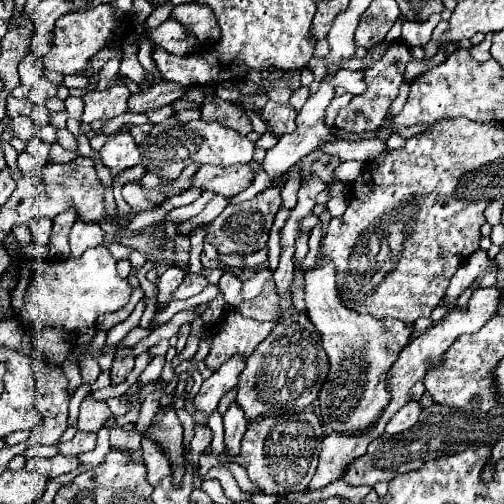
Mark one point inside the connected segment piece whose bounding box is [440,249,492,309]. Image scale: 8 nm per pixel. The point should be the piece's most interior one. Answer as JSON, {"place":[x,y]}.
{"place":[473,267]}

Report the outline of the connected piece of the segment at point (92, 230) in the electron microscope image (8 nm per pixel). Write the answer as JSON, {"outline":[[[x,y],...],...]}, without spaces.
{"outline":[[[76,221],[72,231],[70,231],[70,247],[72,247],[72,257],[82,257],[84,249],[98,247],[104,241],[104,231],[96,223],[88,221]]]}

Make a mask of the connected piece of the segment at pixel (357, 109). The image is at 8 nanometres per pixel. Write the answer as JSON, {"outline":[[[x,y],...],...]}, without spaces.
{"outline":[[[396,43],[396,45],[388,47],[384,57],[372,69],[364,71],[368,91],[364,95],[354,97],[348,107],[340,109],[340,113],[336,117],[336,127],[344,129],[344,131],[352,131],[352,133],[376,131],[380,127],[380,123],[386,119],[390,103],[398,97],[398,87],[400,87],[400,83],[404,79],[404,67],[406,67],[408,61],[410,61],[410,51],[408,51],[408,47],[404,43]]]}

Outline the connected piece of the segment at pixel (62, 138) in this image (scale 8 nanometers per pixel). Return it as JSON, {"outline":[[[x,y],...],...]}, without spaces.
{"outline":[[[58,129],[58,143],[69,151],[77,151],[78,146],[75,137],[67,129]]]}

